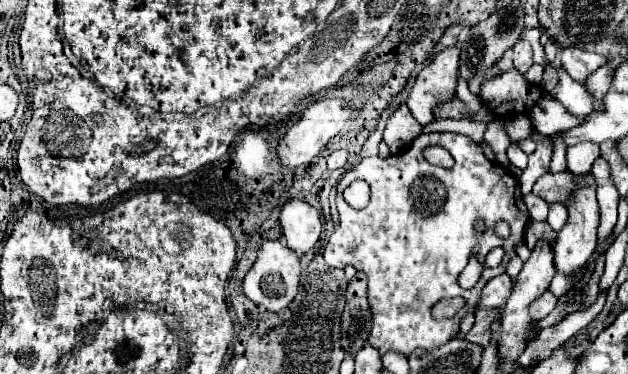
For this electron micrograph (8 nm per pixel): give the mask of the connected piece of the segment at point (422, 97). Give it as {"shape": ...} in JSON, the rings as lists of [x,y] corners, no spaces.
{"shape":[[[445,47],[433,57],[433,61],[417,75],[417,81],[409,93],[407,107],[413,117],[427,125],[435,121],[433,107],[437,103],[447,103],[455,95],[459,75],[459,47]]]}

